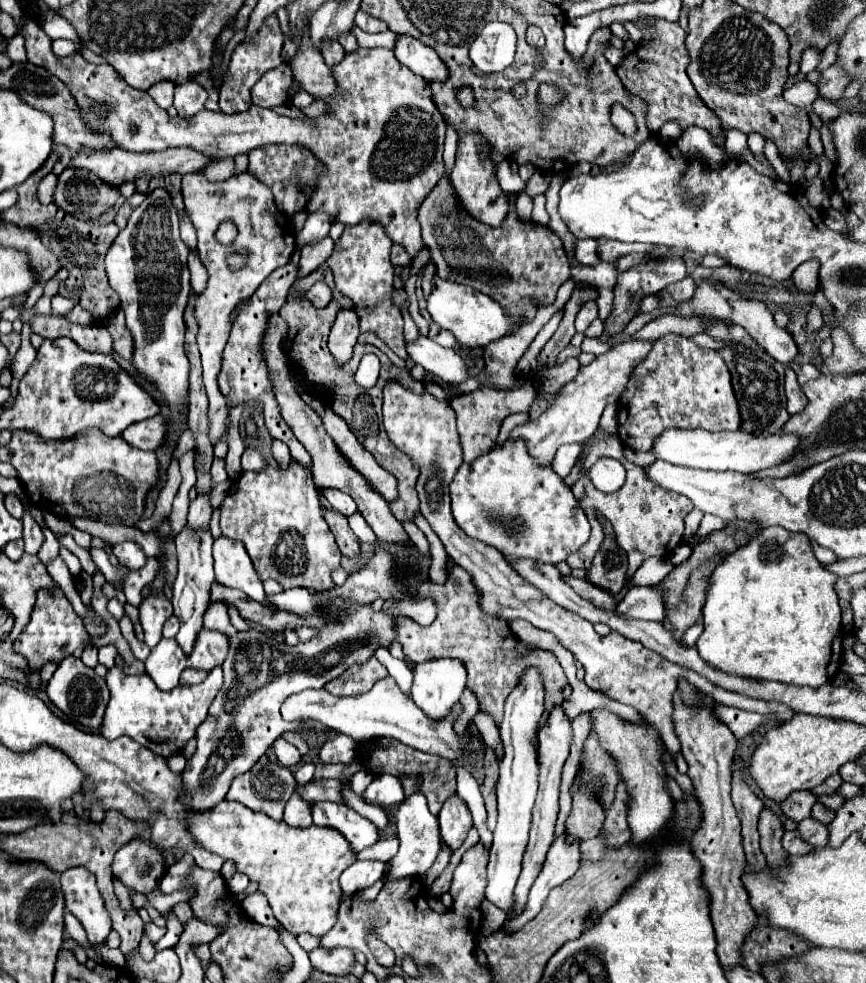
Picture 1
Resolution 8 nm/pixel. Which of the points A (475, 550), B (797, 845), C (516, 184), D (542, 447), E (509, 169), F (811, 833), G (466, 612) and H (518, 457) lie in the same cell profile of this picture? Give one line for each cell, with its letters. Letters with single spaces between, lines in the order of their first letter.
A
B
C E
D
F
G
H

